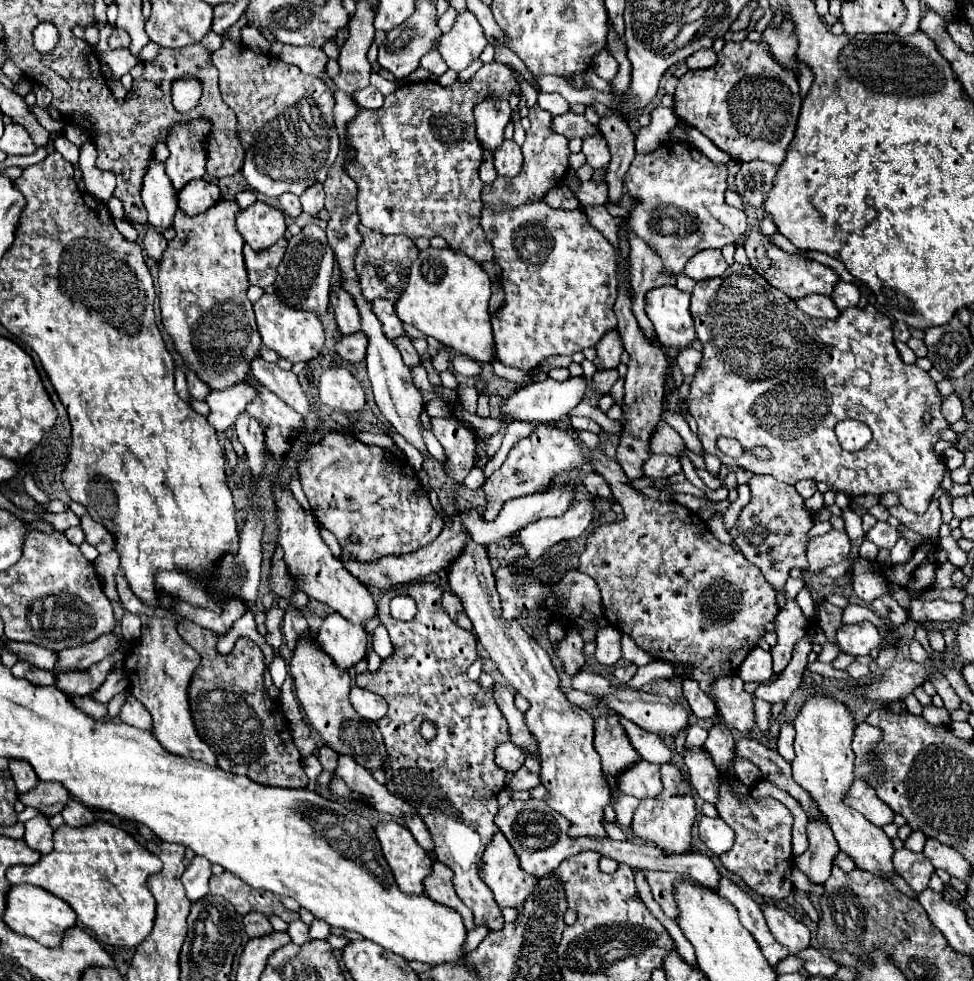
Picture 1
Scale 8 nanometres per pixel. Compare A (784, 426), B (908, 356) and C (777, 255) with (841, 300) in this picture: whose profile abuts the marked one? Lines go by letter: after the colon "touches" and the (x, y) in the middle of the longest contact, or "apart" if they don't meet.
A: touches (848, 307)
B: apart
C: touches (834, 287)

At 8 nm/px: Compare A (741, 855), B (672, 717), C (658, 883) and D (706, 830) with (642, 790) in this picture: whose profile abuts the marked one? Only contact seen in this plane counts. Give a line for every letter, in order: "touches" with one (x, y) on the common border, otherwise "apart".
A: apart
B: apart
C: apart
D: apart

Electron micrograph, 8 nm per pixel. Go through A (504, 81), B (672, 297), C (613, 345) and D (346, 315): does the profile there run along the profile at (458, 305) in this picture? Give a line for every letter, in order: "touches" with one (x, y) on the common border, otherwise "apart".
A: touches (464, 254)
B: apart
C: apart
D: apart

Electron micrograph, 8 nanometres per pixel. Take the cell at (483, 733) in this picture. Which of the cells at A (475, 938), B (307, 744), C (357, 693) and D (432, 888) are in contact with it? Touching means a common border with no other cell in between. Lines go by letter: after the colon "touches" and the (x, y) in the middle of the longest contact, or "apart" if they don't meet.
A: touches (483, 925)
B: apart
C: touches (379, 695)
D: touches (455, 890)

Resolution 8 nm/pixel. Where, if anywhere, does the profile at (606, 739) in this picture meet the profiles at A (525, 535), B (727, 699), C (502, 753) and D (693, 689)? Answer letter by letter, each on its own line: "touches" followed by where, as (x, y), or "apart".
A: apart
B: apart
C: apart
D: apart

